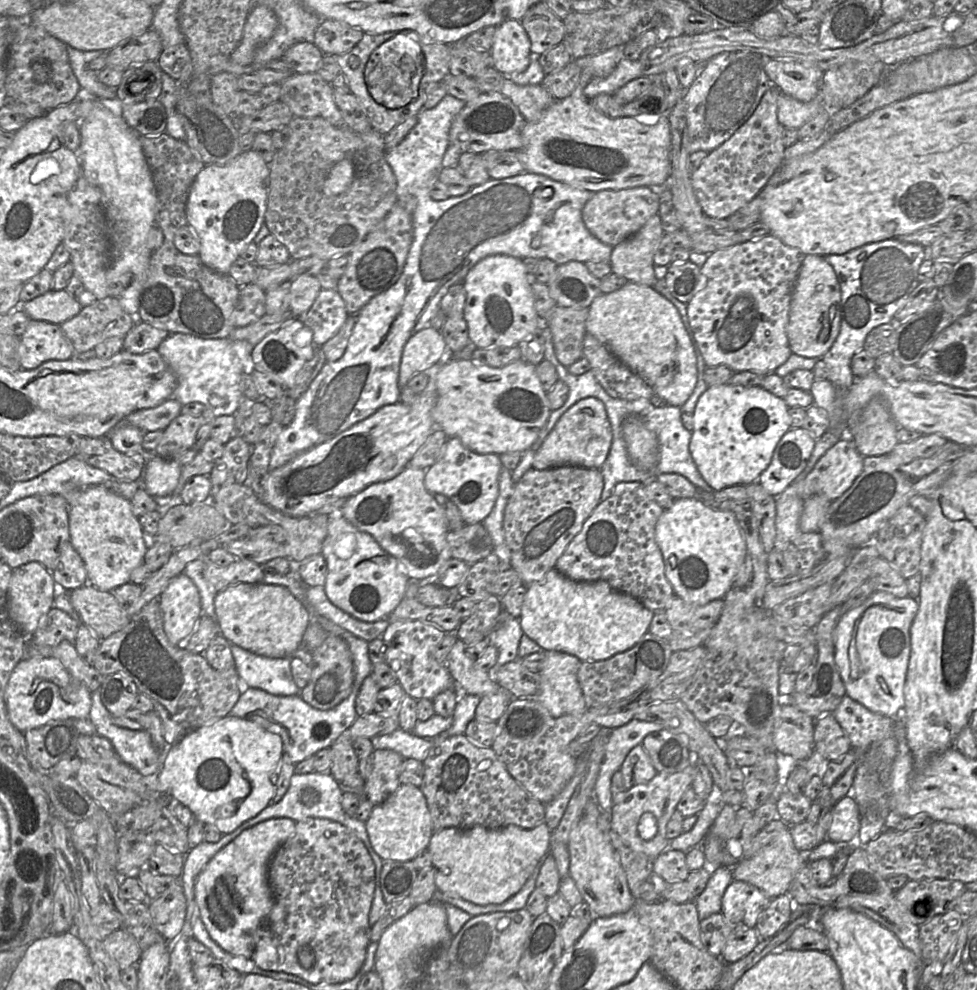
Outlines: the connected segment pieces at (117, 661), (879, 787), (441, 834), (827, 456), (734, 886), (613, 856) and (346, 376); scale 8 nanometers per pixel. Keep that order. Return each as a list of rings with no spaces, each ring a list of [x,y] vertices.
[[[159,598],[148,602],[120,631],[102,639],[92,666],[104,676],[121,672],[130,677],[140,692],[147,694],[154,702],[164,730],[167,746],[180,740],[186,733],[203,725],[228,716],[241,695],[241,680],[236,669],[218,671],[203,654],[192,653],[183,646],[172,644],[164,631]]]
[[[848,695],[843,697],[832,715],[846,732],[851,750],[859,754],[859,763],[848,796],[851,796],[858,806],[860,828],[856,839],[848,844],[838,844],[825,839],[815,849],[805,854],[807,862],[822,858],[832,860],[842,850],[851,851],[859,846],[867,845],[885,829],[885,821],[891,811],[889,799],[891,771],[896,757],[904,748],[903,731],[897,728],[901,719],[874,713]]]
[[[545,822],[532,829],[508,825],[504,828],[449,827],[436,831],[432,835],[427,849],[435,869],[437,889],[479,905],[502,904],[521,890],[538,863],[549,854],[550,834],[552,832]]]
[[[840,439],[821,456],[804,478],[801,498],[806,500],[813,495],[821,495],[829,501],[839,498],[862,472],[863,460],[864,457],[858,452],[852,440]]]
[[[734,880],[723,895],[721,913],[732,930],[737,927],[755,928],[759,916],[770,901],[757,887]]]
[[[585,810],[584,816],[570,833],[567,850],[570,857],[569,875],[573,878],[583,897],[583,901],[590,906],[591,910],[597,917],[609,917],[622,914],[634,907],[636,899],[629,889],[625,871],[618,859],[617,852],[614,850],[610,842],[609,836],[600,830],[595,824],[592,824],[587,820],[585,817]]]
[[[449,94],[432,109],[423,109],[419,115],[417,124],[411,129],[407,136],[397,146],[385,150],[385,159],[393,170],[396,177],[397,188],[396,194],[398,199],[406,196],[413,196],[416,198],[416,208],[413,213],[413,240],[407,255],[403,272],[398,281],[386,291],[374,296],[357,314],[356,324],[353,328],[352,334],[348,340],[347,347],[341,358],[334,362],[326,362],[320,372],[313,379],[306,392],[296,401],[296,413],[292,422],[283,427],[277,441],[273,447],[269,471],[274,470],[300,453],[326,441],[331,440],[338,434],[352,427],[354,424],[366,419],[375,413],[381,407],[397,403],[400,400],[400,387],[398,385],[398,376],[400,369],[401,356],[403,348],[408,339],[419,330],[429,327],[430,320],[435,313],[440,309],[440,301],[445,296],[449,288],[455,284],[462,284],[467,273],[480,260],[492,255],[507,255],[518,259],[526,257],[533,257],[538,260],[547,258],[554,261],[557,265],[562,265],[570,261],[586,262],[609,262],[613,248],[597,239],[585,226],[582,218],[582,209],[586,202],[594,195],[595,192],[580,190],[566,185],[565,183],[552,180],[540,174],[533,174],[523,172],[519,175],[505,178],[505,179],[489,179],[486,183],[475,186],[470,191],[462,196],[448,197],[443,201],[433,200],[430,196],[430,190],[433,184],[438,181],[440,171],[442,169],[442,159],[450,144],[449,132],[453,119],[465,106],[465,102],[459,100]]]

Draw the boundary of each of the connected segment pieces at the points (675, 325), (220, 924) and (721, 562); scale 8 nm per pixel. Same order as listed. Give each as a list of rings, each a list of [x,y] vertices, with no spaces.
[[[627,282],[614,292],[599,295],[588,307],[586,331],[638,374],[668,405],[681,407],[692,394],[697,382],[697,367],[689,336],[675,306],[653,287]]]
[[[271,818],[244,830],[220,849],[201,871],[195,882],[195,901],[211,939],[226,952],[251,958],[255,930],[268,916],[274,897],[268,882],[268,867],[275,851],[291,837],[296,822]]]
[[[697,498],[675,499],[671,507],[664,509],[655,525],[654,538],[663,556],[666,578],[674,593],[693,605],[723,599],[746,557],[745,539],[734,515],[729,511],[714,510]]]

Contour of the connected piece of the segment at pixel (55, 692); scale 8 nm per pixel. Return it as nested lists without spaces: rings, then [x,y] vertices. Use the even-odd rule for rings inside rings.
[[[53,657],[23,658],[9,678],[4,698],[11,723],[22,733],[56,720],[88,718],[92,705],[92,692],[85,684],[74,679],[60,660]]]

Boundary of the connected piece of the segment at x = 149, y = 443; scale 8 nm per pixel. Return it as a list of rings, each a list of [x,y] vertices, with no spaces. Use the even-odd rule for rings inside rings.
[[[119,424],[110,433],[114,449],[125,455],[154,453],[162,437],[162,430],[144,433],[135,426]]]

